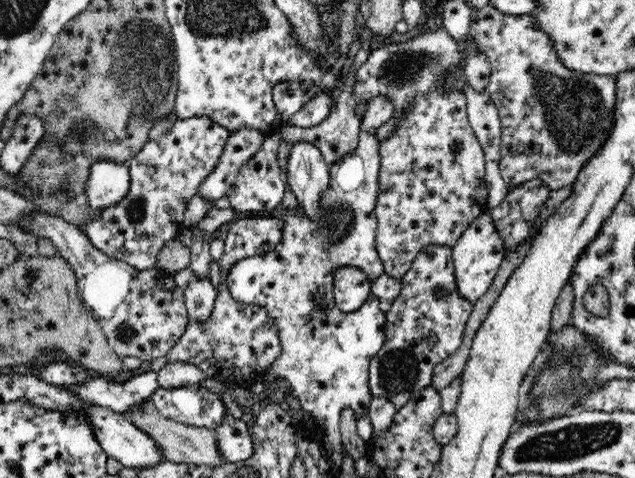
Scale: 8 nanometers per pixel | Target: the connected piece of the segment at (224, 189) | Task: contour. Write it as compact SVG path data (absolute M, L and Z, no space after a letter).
M241 128L229 132L225 150L213 168L213 172L199 184L197 194L214 202L228 196L240 168L259 150L263 137L259 130Z

